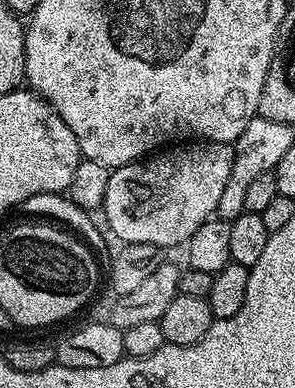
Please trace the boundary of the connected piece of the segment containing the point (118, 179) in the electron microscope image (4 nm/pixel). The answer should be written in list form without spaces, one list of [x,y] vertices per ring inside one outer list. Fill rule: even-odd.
[[[191,142],[179,146],[176,152],[163,150],[148,155],[114,169],[105,190],[102,215],[107,215],[106,227],[111,227],[110,235],[116,236],[123,244],[152,244],[160,250],[186,245],[189,237],[207,220],[216,215],[215,207],[221,202],[221,193],[225,191],[225,182],[229,182],[229,170],[233,170],[235,149],[231,144],[213,144],[210,142]]]

